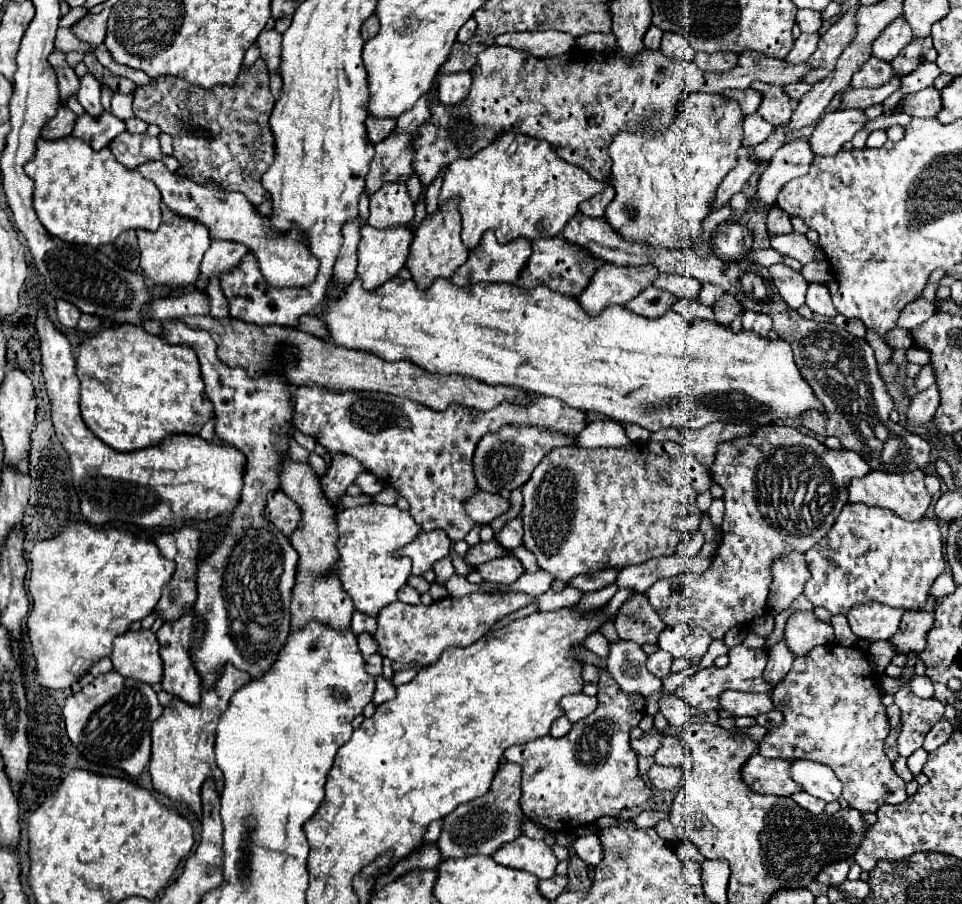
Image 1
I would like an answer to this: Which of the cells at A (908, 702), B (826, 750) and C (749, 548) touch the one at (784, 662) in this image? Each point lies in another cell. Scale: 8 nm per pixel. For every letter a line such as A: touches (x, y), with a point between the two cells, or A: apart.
A: apart
B: touches (786, 672)
C: apart

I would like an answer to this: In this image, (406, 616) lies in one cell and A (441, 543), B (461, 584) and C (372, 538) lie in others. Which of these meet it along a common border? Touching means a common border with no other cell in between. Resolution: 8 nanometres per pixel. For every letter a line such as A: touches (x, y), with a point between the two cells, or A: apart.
A: apart
B: touches (465, 595)
C: touches (385, 607)

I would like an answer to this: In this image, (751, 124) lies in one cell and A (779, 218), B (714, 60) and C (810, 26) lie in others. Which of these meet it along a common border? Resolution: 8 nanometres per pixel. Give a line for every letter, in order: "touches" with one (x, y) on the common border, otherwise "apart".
A: apart
B: apart
C: apart

